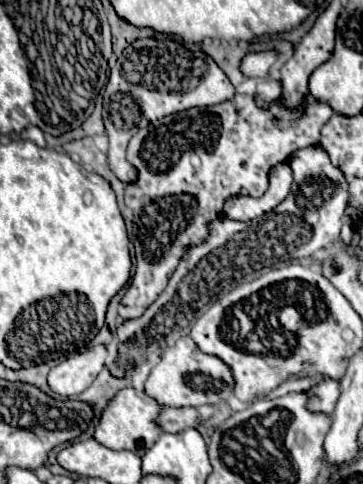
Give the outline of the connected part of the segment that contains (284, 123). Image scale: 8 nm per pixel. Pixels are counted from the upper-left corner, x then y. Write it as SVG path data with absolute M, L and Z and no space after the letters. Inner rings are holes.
M236 93L234 99L224 103L180 111L140 129L128 145L128 161L138 169L138 181L130 185L126 193L126 205L134 211L134 251L138 263L132 283L118 305L118 315L122 319L140 317L166 289L166 283L172 277L184 249L200 243L208 235L208 223L220 217L226 197L260 197L268 189L268 171L286 161L296 149L316 145L320 141L322 125L332 115L332 107L316 101L314 97L308 97L306 105L298 109L288 109L282 101L272 101L270 107L258 107L254 95ZM144 239L160 239L160 247L152 253L152 247L144 245Z

